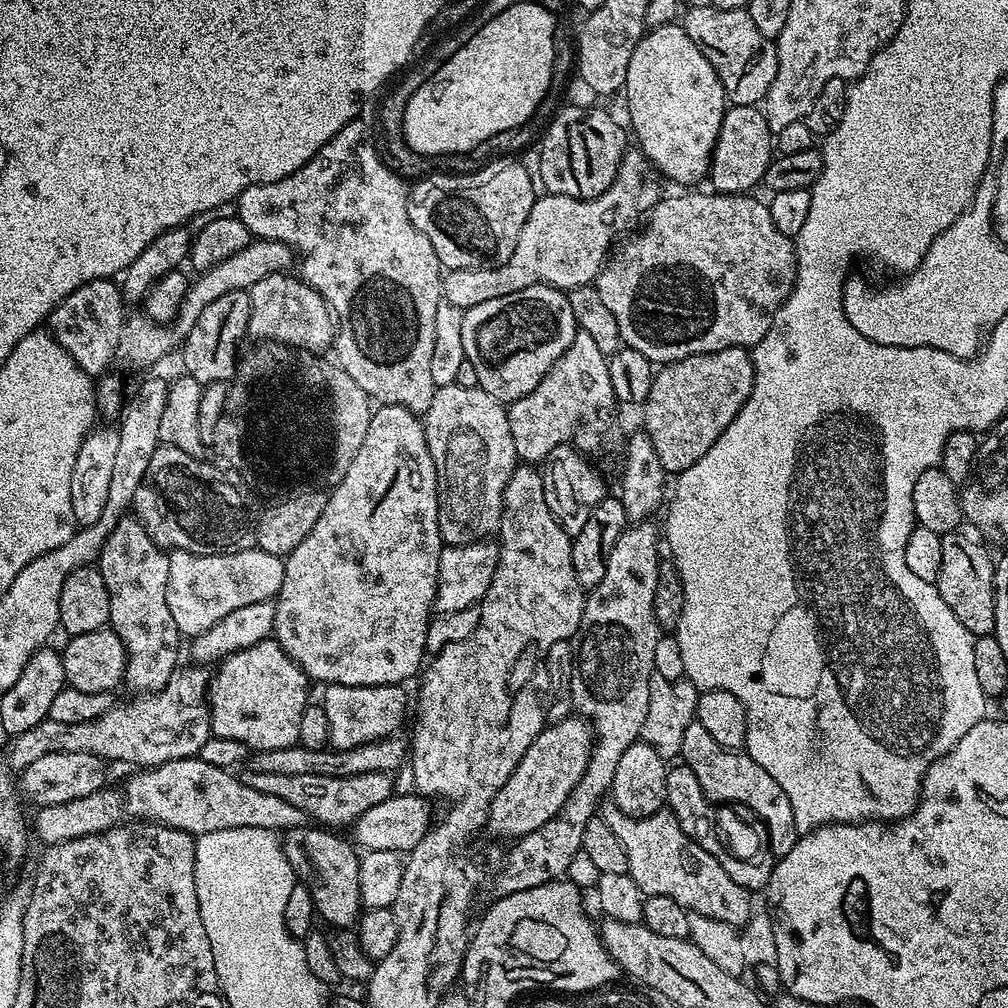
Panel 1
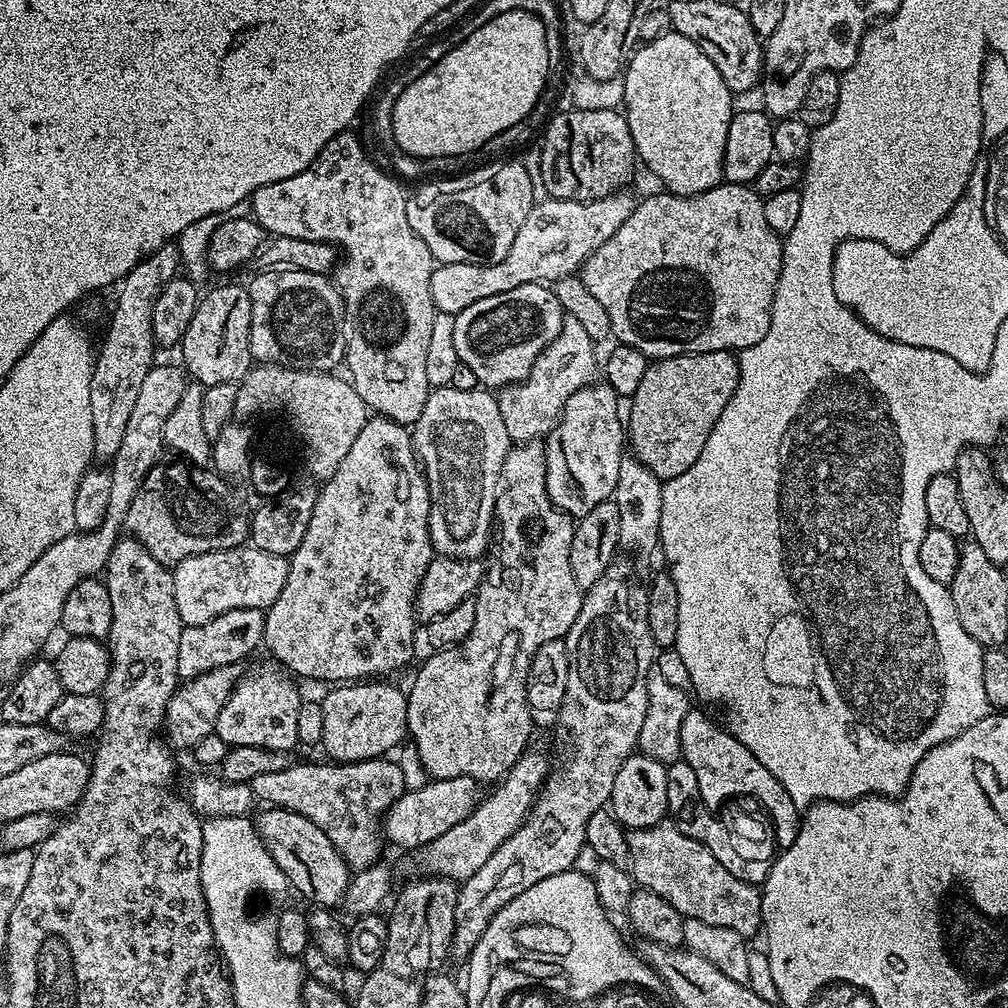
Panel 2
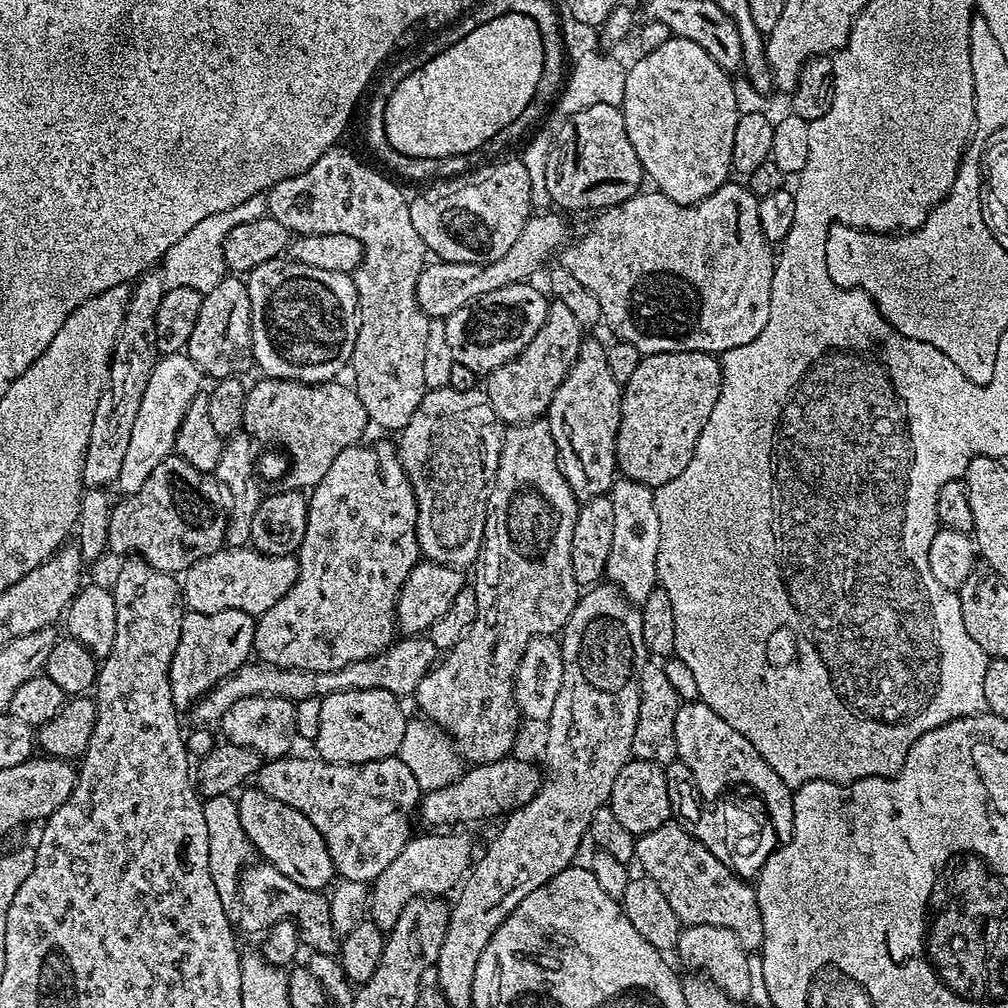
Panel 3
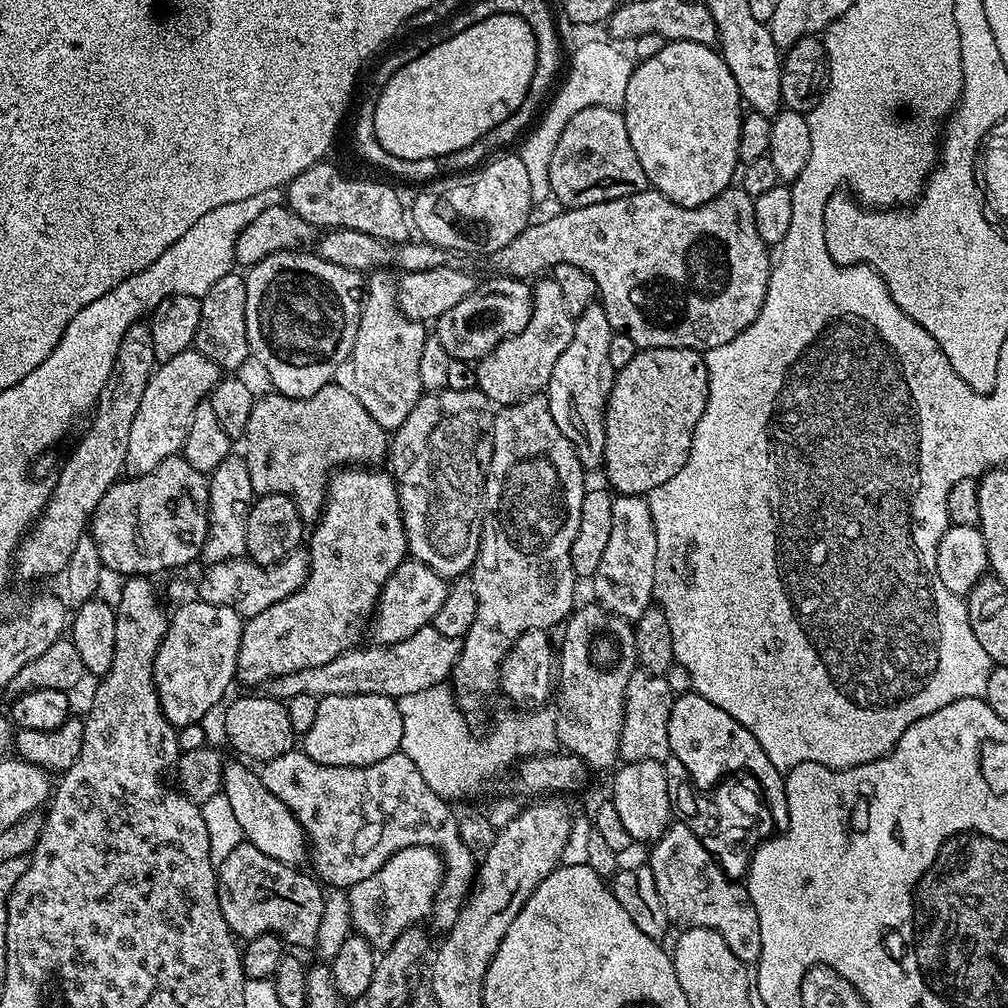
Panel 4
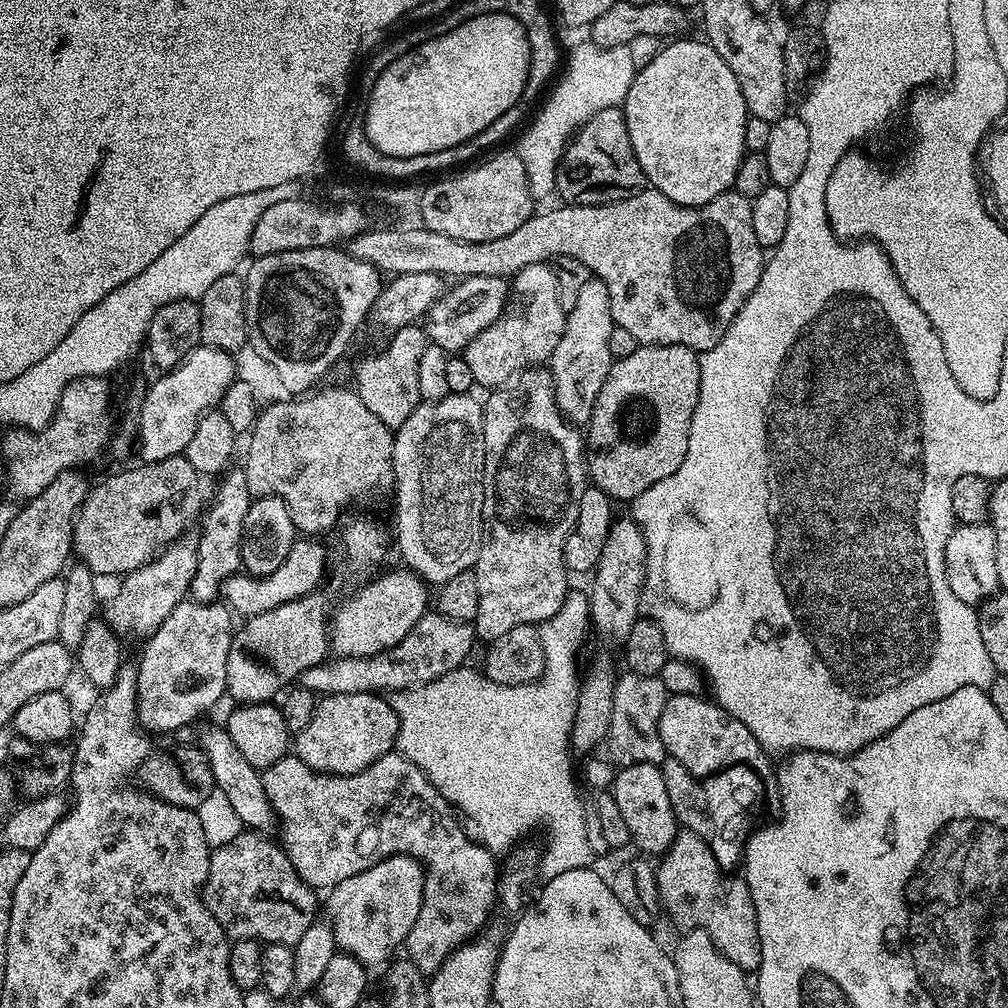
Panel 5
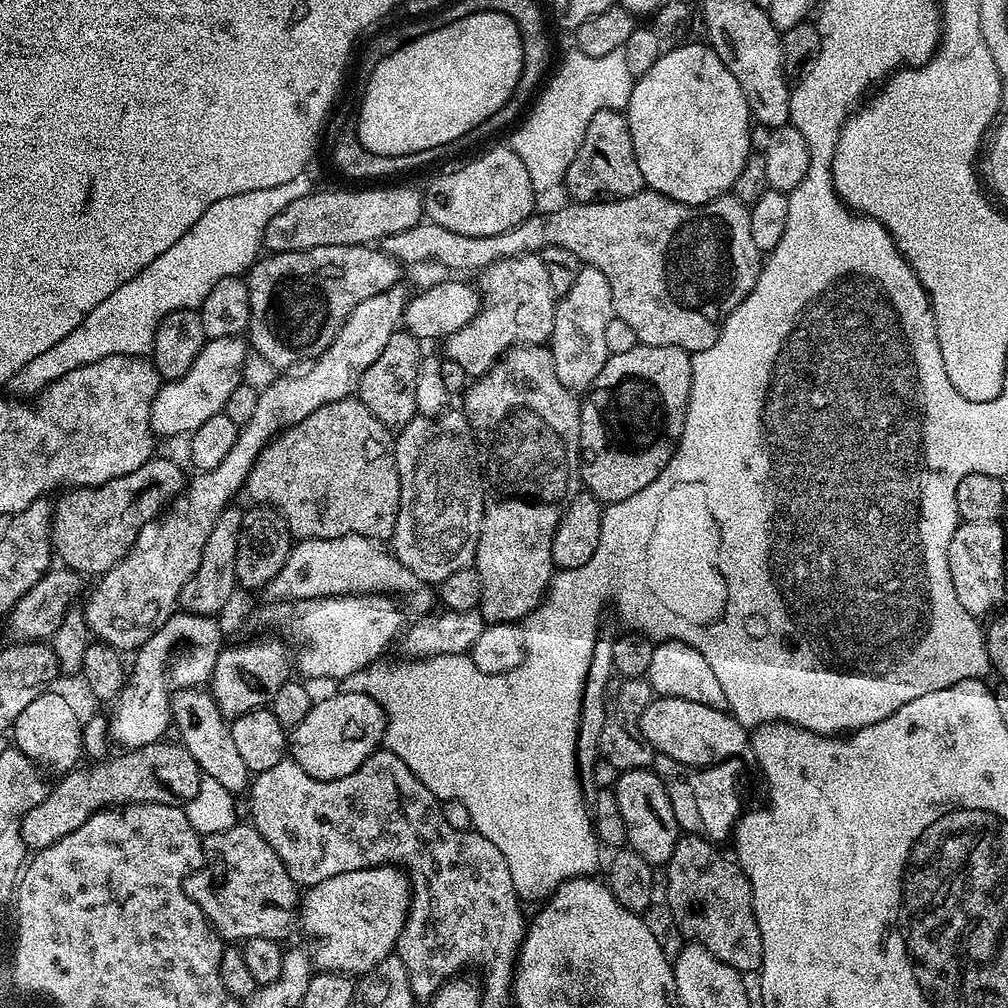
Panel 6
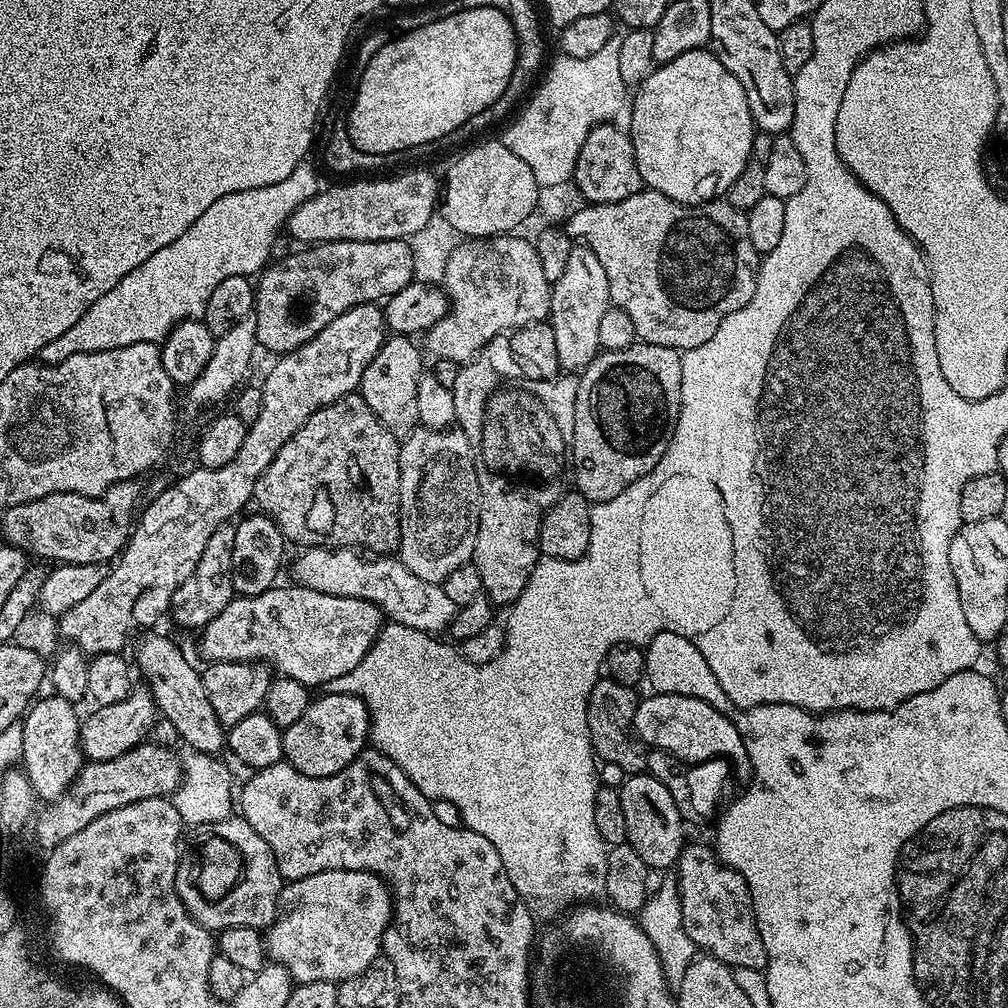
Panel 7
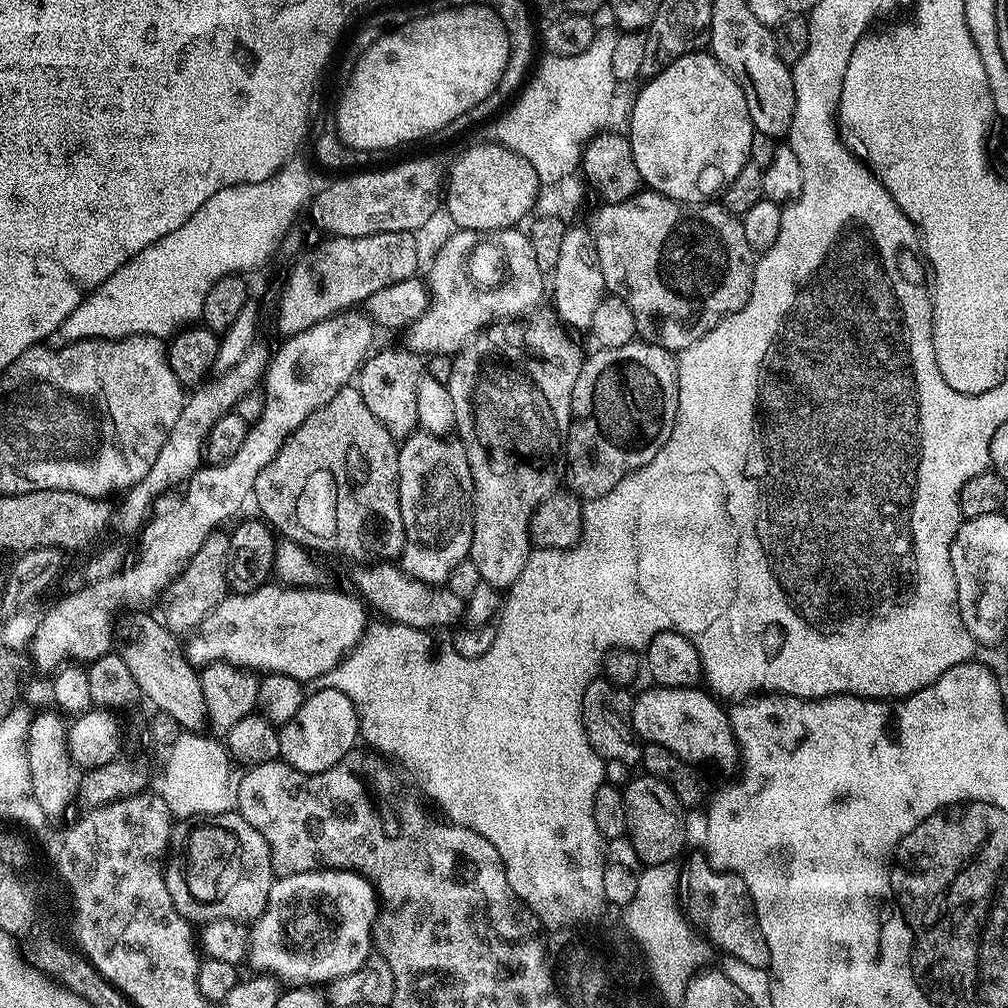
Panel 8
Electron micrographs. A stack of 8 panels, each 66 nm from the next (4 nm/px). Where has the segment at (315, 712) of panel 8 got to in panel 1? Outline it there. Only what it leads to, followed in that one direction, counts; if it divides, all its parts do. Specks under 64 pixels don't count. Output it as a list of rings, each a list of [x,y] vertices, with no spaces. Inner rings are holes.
[[[329,684],[323,689],[322,703],[326,710],[326,718],[330,721],[329,745],[342,750],[350,750],[354,746],[369,744],[375,740],[384,740],[397,731],[396,727],[404,720],[404,707],[409,707],[410,696],[404,693],[405,689],[399,684],[379,684],[378,686],[342,686]]]

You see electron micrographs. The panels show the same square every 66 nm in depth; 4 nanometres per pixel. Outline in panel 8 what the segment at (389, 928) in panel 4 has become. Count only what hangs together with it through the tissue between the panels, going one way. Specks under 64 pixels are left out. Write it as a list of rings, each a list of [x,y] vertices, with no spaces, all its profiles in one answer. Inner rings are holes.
[[[321,868],[314,872],[295,872],[293,876],[281,876],[275,881],[270,890],[270,898],[266,902],[266,910],[250,924],[250,947],[246,957],[247,963],[253,964],[255,971],[260,974],[267,974],[277,981],[288,986],[324,986],[333,980],[342,978],[342,974],[354,974],[354,970],[367,965],[374,952],[372,942],[372,927],[376,925],[376,913],[378,911],[378,897],[372,883],[364,876],[357,875],[356,872],[345,872],[339,868]]]

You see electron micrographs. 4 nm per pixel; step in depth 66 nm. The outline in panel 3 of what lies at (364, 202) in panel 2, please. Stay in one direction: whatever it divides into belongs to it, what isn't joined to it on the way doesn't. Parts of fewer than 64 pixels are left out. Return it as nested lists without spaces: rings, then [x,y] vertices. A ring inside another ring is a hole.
[[[337,146],[322,154],[310,170],[269,188],[267,215],[282,222],[291,233],[304,235],[289,243],[286,252],[291,259],[320,270],[354,273],[360,302],[366,302],[366,310],[372,310],[372,328],[428,328],[430,318],[418,306],[416,297],[416,280],[426,263],[426,249],[422,238],[418,238],[418,230],[414,230],[414,222],[410,222],[409,197],[404,197],[403,190],[395,184],[397,181],[392,180],[363,164],[343,146]]]

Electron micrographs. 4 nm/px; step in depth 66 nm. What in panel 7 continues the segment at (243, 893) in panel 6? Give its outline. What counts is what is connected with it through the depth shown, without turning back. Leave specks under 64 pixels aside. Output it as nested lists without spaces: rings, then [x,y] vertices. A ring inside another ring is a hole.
[[[252,827],[248,829],[248,848],[244,848],[244,852],[248,852],[249,876],[248,881],[244,882],[244,904],[240,904],[240,900],[236,900],[236,908],[240,908],[240,916],[212,916],[212,908],[208,908],[208,904],[200,904],[200,900],[196,900],[193,881],[189,877],[188,879],[184,877],[184,874],[177,875],[176,893],[183,905],[186,906],[190,916],[208,931],[221,932],[230,928],[262,930],[275,920],[284,879],[278,870],[277,860],[270,850],[270,846],[267,845],[264,838],[256,840],[257,834],[258,832],[254,831]]]

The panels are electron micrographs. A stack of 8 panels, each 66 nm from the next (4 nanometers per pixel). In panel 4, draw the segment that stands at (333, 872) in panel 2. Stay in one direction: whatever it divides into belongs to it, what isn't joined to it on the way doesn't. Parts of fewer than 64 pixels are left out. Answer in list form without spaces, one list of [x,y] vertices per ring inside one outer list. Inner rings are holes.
[[[244,764],[224,765],[224,786],[222,794],[230,798],[230,807],[234,809],[234,818],[238,826],[242,826],[244,840],[262,850],[262,853],[278,862],[300,866],[310,856],[310,841],[304,834],[304,828],[294,818],[294,814],[279,798],[274,798],[266,786],[262,786],[262,778],[255,767]]]

